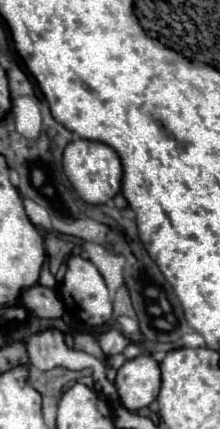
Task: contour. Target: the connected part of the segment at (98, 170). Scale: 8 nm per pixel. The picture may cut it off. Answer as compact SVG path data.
M89 139L71 141L63 151L63 165L67 165L67 177L71 185L87 203L93 203L93 205L107 203L121 191L123 167L121 167L119 155L105 143L89 141Z

